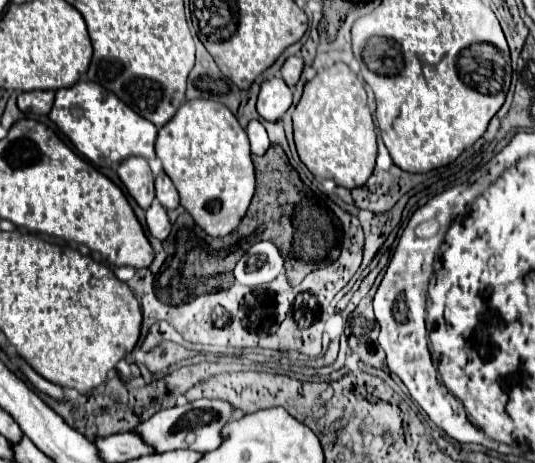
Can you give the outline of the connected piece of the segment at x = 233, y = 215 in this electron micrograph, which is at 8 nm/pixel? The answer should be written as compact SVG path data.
M201 98L181 104L177 114L163 128L159 128L155 152L157 158L163 162L165 174L173 180L181 196L181 206L193 216L197 226L201 226L209 236L225 236L237 228L255 192L255 170L247 134L227 106Z

